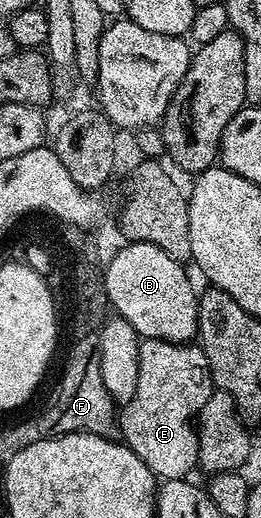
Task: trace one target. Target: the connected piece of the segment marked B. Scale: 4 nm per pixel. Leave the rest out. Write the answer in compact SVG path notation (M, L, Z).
M132 241L123 244L123 249L115 255L110 261L110 266L104 269L104 288L106 290L106 300L109 308L113 310L117 316L122 317L128 323L132 323L132 327L137 331L139 338L153 339L155 341L177 341L179 343L190 343L197 338L198 335L198 293L194 285L190 282L190 277L185 273L183 262L172 259L172 255L168 255L160 247L156 247L152 243L144 243L143 241Z

